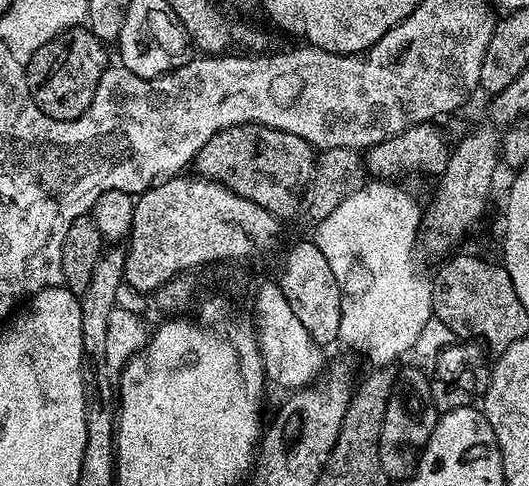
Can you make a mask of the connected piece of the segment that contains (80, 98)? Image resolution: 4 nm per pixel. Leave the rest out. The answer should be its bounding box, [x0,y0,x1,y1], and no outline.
[25,25,109,119]

